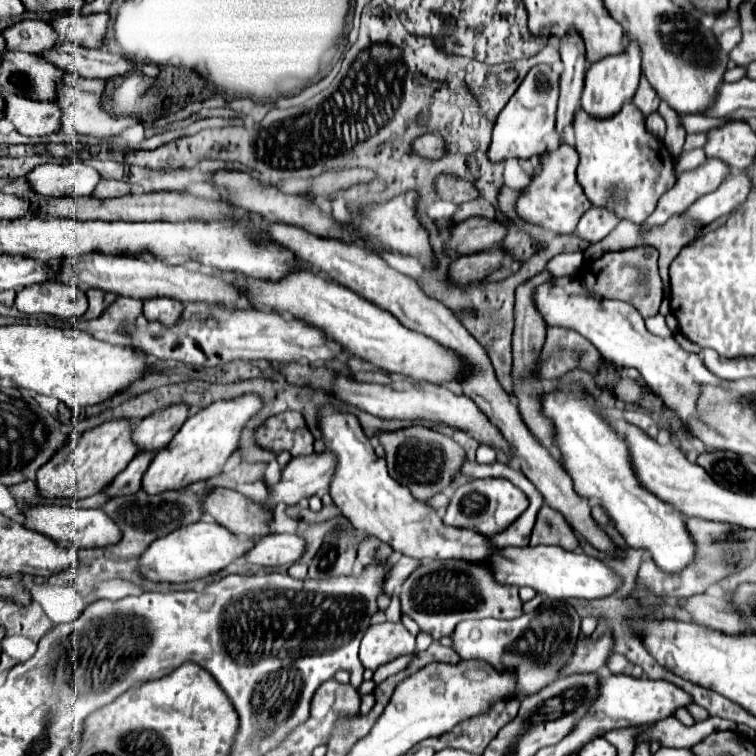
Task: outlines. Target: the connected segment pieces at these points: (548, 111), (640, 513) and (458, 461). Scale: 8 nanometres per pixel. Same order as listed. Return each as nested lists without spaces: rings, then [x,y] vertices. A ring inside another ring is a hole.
[[[534,66],[528,76],[522,80],[520,88],[514,92],[510,102],[500,112],[494,130],[492,130],[492,142],[488,148],[488,160],[492,164],[518,158],[526,160],[532,156],[540,156],[546,152],[544,138],[554,132],[556,122],[556,104],[558,104],[558,74],[552,72],[546,66]]]
[[[560,386],[558,392],[542,396],[542,412],[554,418],[556,444],[562,450],[562,466],[572,476],[576,492],[586,498],[600,498],[602,508],[616,522],[618,532],[632,548],[646,548],[658,568],[676,574],[694,562],[694,542],[680,512],[658,500],[640,486],[624,438],[600,418],[600,410],[580,386]]]
[[[404,428],[396,432],[382,432],[378,438],[386,450],[390,476],[402,486],[410,488],[412,496],[418,500],[426,500],[444,492],[466,462],[466,452],[450,436],[440,436],[430,428]],[[414,444],[418,444],[418,452],[412,452],[416,450]]]

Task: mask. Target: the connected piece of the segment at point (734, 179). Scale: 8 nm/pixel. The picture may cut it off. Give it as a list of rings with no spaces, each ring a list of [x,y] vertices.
[[[732,172],[726,178],[726,184],[720,184],[714,192],[698,198],[690,210],[688,216],[702,226],[710,226],[720,218],[726,218],[746,196],[750,194],[750,176],[746,172]]]

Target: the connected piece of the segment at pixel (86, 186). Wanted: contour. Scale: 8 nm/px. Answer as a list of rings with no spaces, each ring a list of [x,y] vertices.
[[[72,162],[60,166],[40,164],[38,168],[30,170],[30,174],[26,174],[26,180],[30,188],[42,198],[52,198],[52,196],[80,198],[80,196],[90,196],[102,178],[94,168],[82,162]]]

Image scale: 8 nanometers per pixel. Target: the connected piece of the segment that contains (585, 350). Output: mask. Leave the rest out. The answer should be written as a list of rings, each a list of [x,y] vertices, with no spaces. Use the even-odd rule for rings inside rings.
[[[558,326],[548,328],[546,344],[538,360],[542,378],[558,378],[574,368],[596,374],[600,362],[602,356],[598,350],[578,332],[570,332]]]

